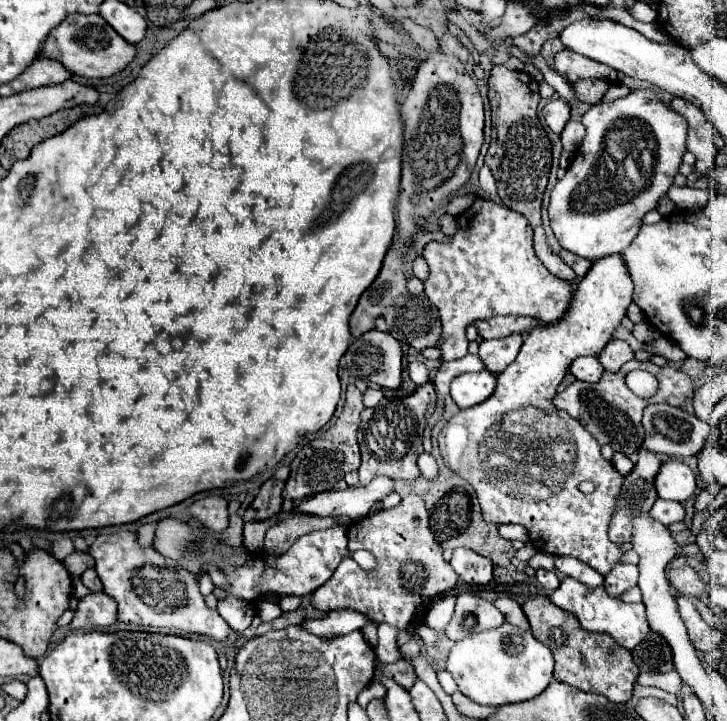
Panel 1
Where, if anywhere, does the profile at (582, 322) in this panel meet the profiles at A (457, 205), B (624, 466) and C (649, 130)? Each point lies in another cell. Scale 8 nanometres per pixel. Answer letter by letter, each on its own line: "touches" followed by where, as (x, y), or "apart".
A: apart
B: touches (616, 468)
C: touches (606, 256)

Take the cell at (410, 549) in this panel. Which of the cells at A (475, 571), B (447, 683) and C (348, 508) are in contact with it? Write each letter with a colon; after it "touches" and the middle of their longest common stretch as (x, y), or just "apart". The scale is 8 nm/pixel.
A: touches (454, 571)
B: apart
C: touches (360, 518)

